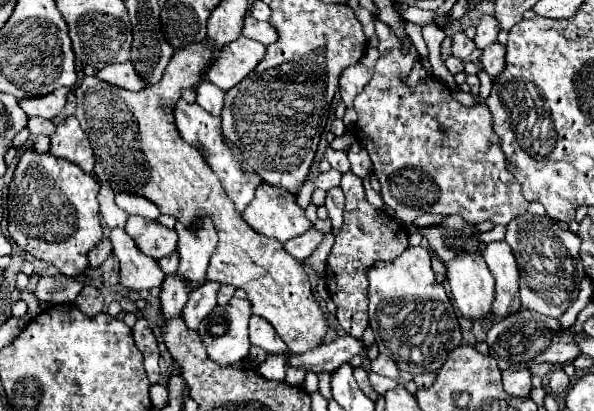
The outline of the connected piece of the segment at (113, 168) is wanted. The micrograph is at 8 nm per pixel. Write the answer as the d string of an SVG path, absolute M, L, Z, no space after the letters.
M203 38L203 42L195 42L195 44L187 44L185 48L179 48L169 60L169 66L165 68L161 82L157 86L139 92L107 86L95 76L87 76L75 90L75 98L77 98L75 116L81 120L81 128L85 130L91 148L95 152L95 172L93 172L95 178L99 178L99 182L107 182L113 192L131 192L137 196L147 196L147 200L151 200L161 214L175 216L181 224L187 224L187 228L191 228L189 224L195 224L195 220L203 220L203 216L213 220L213 226L219 234L219 242L215 248L215 256L209 262L205 282L233 284L235 288L243 288L247 292L247 300L251 302L251 314L269 320L277 330L277 334L283 336L289 350L293 354L303 354L305 350L317 348L323 342L323 336L327 332L327 318L323 316L319 304L311 294L311 284L305 266L293 256L289 256L279 240L255 232L243 220L241 212L235 208L235 204L231 204L227 192L223 192L223 186L215 176L215 172L205 164L201 154L179 136L175 126L173 108L181 98L181 92L185 88L197 86L197 82L201 80L201 72L213 56L211 48L213 48L211 38Z

